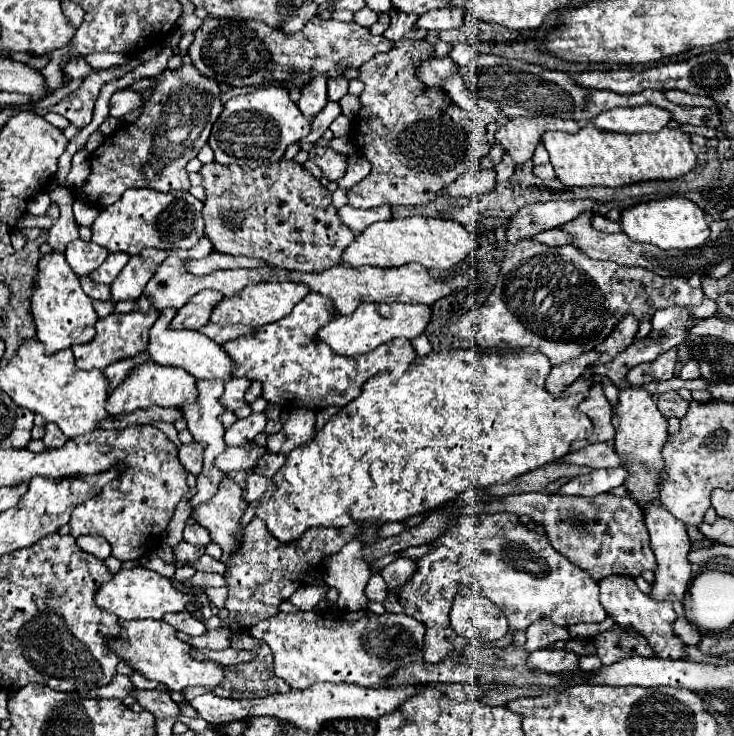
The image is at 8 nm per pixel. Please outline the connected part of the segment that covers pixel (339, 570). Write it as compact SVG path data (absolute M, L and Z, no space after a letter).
M353 539L325 563L323 581L339 591L337 605L347 611L367 609L369 605L365 597L365 585L371 577L371 571L369 565L359 557L359 553L361 543Z

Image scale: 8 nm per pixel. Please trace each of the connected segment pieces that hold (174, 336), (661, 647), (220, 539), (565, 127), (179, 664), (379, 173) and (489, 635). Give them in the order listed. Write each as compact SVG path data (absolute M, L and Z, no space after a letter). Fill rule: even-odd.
M167 308L161 311L159 319L155 325L149 329L149 347L147 351L151 353L151 359L159 365L171 365L171 367L181 367L187 373L191 373L195 379L221 379L229 381L231 379L231 357L223 353L223 347L211 341L209 337L203 337L199 331L185 331L185 329L170 329L170 323L177 313L177 309Z
M611 575L599 581L599 601L603 609L607 611L609 617L615 619L617 625L629 625L641 635L647 637L649 645L653 647L657 657L667 657L667 659L683 659L683 643L673 635L671 625L677 619L673 603L669 601L655 601L651 595L641 593L639 587L631 577L625 575Z
M225 477L215 497L191 513L199 525L209 529L211 541L223 549L223 561L227 561L227 553L231 553L231 549L239 545L239 537L243 537L245 527L241 525L241 517L247 507L249 503L243 501L243 489Z
M517 117L499 129L495 133L495 139L503 145L503 149L515 161L515 165L523 165L533 157L533 151L539 145L541 135L553 129L577 133L579 125L575 121L565 121L557 117Z
M141 619L141 621L121 621L127 629L127 639L111 641L111 649L125 659L135 671L159 683L191 683L189 687L205 687L207 691L217 689L223 683L223 667L215 661L197 661L191 657L193 647L177 639L177 631L163 619Z
M399 41L386 53L377 53L359 69L359 81L365 89L359 95L361 111L355 125L355 145L361 155L371 163L371 173L347 189L347 199L353 207L379 207L379 205L423 205L437 199L441 187L453 183L465 171L477 171L479 159L489 153L489 149L471 149L473 143L483 143L485 137L477 129L473 113L459 109L443 89L427 87L419 77L417 69L423 61L431 59L435 47L429 41Z
M463 587L451 607L451 627L455 633L473 641L497 641L507 629L507 617L487 601L475 587Z

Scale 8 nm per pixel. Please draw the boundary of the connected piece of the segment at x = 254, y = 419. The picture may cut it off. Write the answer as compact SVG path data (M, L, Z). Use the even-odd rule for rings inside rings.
M251 413L247 419L235 421L227 431L225 431L225 443L227 445L245 445L255 439L257 433L261 433L267 425L267 415L265 413Z

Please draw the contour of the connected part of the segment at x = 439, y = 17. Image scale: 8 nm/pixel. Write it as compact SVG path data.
M455 7L455 9L435 9L435 11L427 11L425 15L421 15L415 23L415 27L421 29L437 29L437 31L445 31L445 29L457 29L465 19L465 11Z

